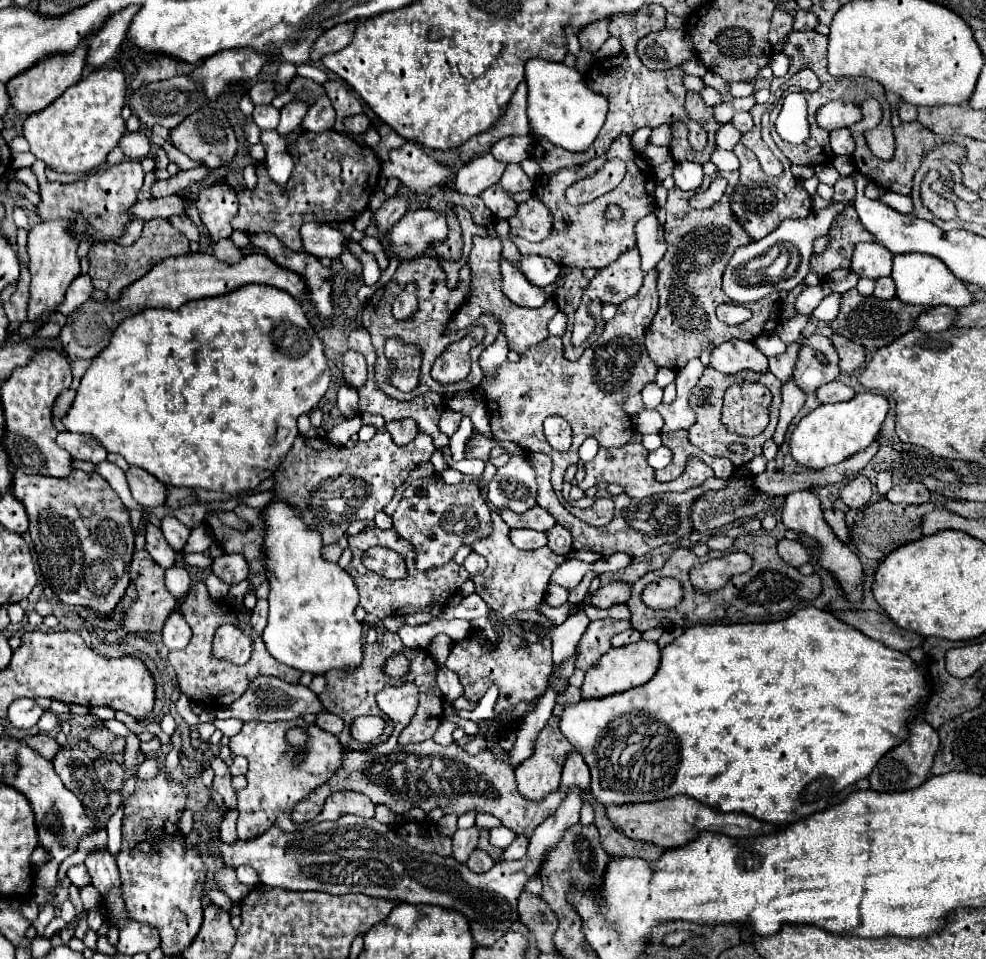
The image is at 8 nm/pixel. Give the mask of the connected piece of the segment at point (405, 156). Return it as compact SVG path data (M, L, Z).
M406 141L390 153L388 161L382 163L382 175L400 179L400 183L414 193L424 193L434 185L454 181L452 169L436 163L412 141Z

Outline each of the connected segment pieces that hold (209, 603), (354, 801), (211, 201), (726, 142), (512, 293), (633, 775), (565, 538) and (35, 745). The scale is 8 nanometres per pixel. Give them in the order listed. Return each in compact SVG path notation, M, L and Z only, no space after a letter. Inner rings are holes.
M200 581L196 583L190 593L184 597L184 601L180 603L180 613L184 615L186 623L190 625L192 629L192 639L188 643L186 649L182 651L170 651L168 659L178 675L178 681L180 681L180 689L182 693L192 701L192 703L198 703L198 705L204 705L204 707L210 707L210 709L222 709L226 705L230 705L232 701L240 699L244 695L244 691L248 689L248 685L260 677L260 675L272 675L272 677L278 677L286 683L298 683L300 679L300 671L292 669L292 667L286 667L282 663L278 663L264 647L264 641L262 641L262 635L252 631L252 625L246 623L246 621L240 621L236 615L234 615L234 609L228 607L226 601L214 601L210 595L208 595L208 589L206 585ZM222 623L238 623L246 633L252 633L252 639L254 639L254 653L252 653L252 659L246 663L246 665L232 665L230 661L222 661L222 659L216 659L212 655L212 635L216 631L216 627L220 627Z
M334 793L328 797L322 813L316 821L330 821L338 819L342 813L352 813L358 817L374 817L372 801L362 793Z
M212 185L202 189L196 201L196 209L212 241L232 235L230 221L238 213L238 199L232 187Z
M726 123L718 129L718 135L716 135L716 147L720 149L734 149L734 145L740 141L742 133L732 125L732 123Z
M502 259L500 263L502 263L502 277L504 277L502 291L514 305L527 308L538 308L544 305L546 295L542 289L528 283L526 277L520 271L516 271L506 259Z
M804 607L786 619L770 621L770 623L688 627L674 643L662 649L660 669L646 685L628 689L624 693L616 693L612 697L588 699L588 701L580 699L578 703L566 703L564 713L560 715L560 731L590 767L590 775L592 775L590 791L598 803L624 805L624 803L644 803L644 801L658 801L658 799L668 799L676 795L688 795L724 813L742 811L760 821L768 821L774 825L790 825L790 823L796 823L798 819L806 819L818 811L824 811L836 793L868 777L872 769L878 765L878 761L884 757L884 753L892 751L894 745L904 743L904 739L908 739L908 723L924 713L928 697L930 697L932 685L930 685L930 677L926 675L928 675L926 669L916 665L908 657L908 653L888 649L884 643L868 639L864 633L842 623L828 611L822 611L816 607ZM622 717L630 717L630 729L628 733L618 735L616 725Z
M556 525L548 531L548 547L556 555L568 555L572 551L572 533L568 533L562 525Z
M38 733L38 735L34 735L34 737L26 737L24 741L26 741L28 747L32 747L34 751L38 751L38 753L40 753L42 757L46 757L46 759L54 757L56 751L60 749L60 745L56 743L56 739L50 737L50 735L44 735L44 733Z

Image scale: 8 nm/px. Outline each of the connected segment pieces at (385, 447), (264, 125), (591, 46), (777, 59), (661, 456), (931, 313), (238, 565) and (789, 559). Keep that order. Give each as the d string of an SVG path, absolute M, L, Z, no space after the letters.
M384 427L376 431L370 441L358 441L352 449L334 445L322 437L298 435L284 463L272 475L276 479L272 501L290 501L298 507L308 529L320 531L324 545L338 543L338 539L346 535L350 523L358 519L372 521L374 515L390 503L394 491L406 481L408 473L420 461L430 461L434 449L428 433L418 433L410 445L398 447Z
M256 105L252 119L260 129L276 129L280 123L280 111L274 105Z
M594 21L592 25L586 25L584 29L580 29L578 39L580 39L582 49L596 53L596 49L600 49L600 45L610 37L606 27L608 27L608 21Z
M784 53L772 55L772 59L770 59L770 69L774 71L774 77L784 77L784 75L788 73L788 67L790 67L790 61L784 57Z
M662 445L660 449L656 449L656 451L648 453L648 465L650 465L654 471L664 469L670 461L672 461L672 453L670 453L664 445Z
M946 305L940 307L932 307L926 313L920 313L920 317L914 321L914 329L920 329L924 333L932 333L932 331L944 331L948 327L952 327L952 319L956 315L956 309L950 309Z
M238 553L220 555L212 563L212 573L218 575L228 585L236 585L248 577L248 561Z
M782 539L778 543L778 555L792 567L800 567L810 561L808 549L800 541L790 541L790 539Z

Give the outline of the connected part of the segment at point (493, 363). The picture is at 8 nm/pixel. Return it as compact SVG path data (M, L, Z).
M498 335L498 339L486 347L480 355L480 367L484 371L484 377L494 377L498 367L508 359L508 341Z

